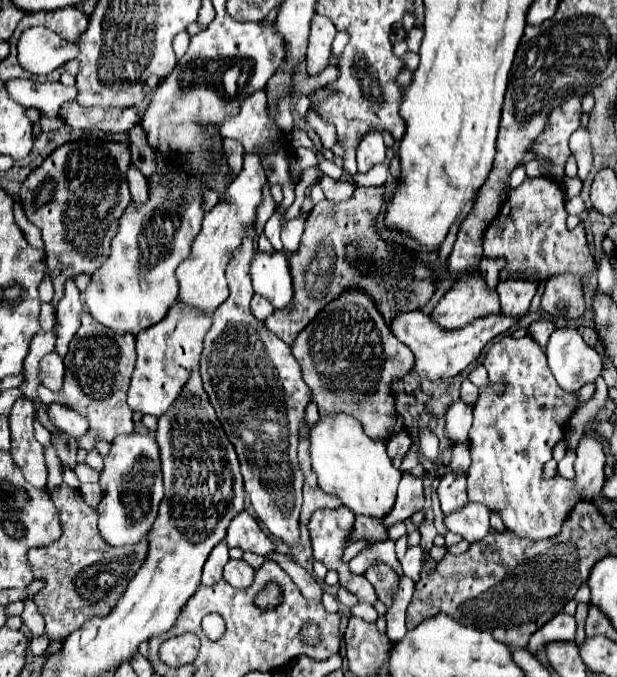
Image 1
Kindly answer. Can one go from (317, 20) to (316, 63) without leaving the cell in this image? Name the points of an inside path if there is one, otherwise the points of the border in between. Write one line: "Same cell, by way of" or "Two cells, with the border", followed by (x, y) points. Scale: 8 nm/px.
Same cell, by way of (315, 32)

